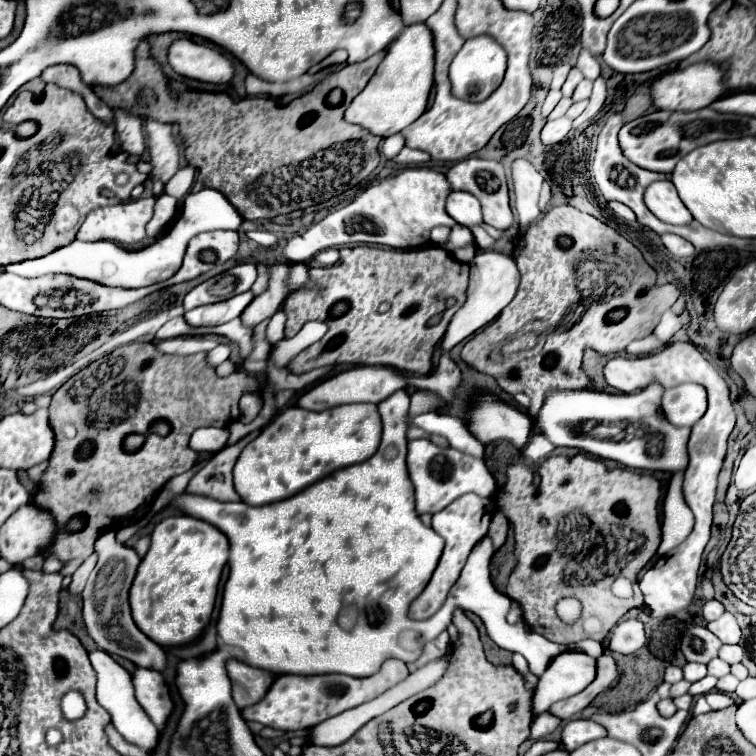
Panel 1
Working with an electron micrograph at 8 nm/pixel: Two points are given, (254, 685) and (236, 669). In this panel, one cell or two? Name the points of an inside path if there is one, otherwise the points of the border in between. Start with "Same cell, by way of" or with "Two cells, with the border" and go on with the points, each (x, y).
Same cell, by way of (243, 680)

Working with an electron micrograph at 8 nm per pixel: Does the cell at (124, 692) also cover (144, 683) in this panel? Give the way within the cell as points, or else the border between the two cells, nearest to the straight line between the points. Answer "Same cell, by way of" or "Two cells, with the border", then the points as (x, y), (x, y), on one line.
Two cells, with the border (131, 676), (136, 692), (136, 700), (144, 709), (147, 717), (152, 720), (153, 725), (156, 725), (159, 733)

